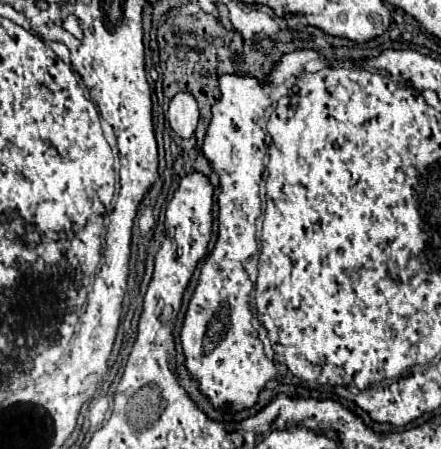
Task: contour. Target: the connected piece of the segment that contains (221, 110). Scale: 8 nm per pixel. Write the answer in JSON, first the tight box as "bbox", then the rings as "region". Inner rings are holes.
{"bbox":[181,50,315,412],"region":[[[305,50],[285,54],[263,84],[251,76],[235,74],[225,74],[219,80],[223,96],[213,104],[213,120],[203,142],[203,152],[221,180],[219,236],[201,268],[199,284],[191,296],[181,330],[185,366],[199,380],[203,394],[207,394],[215,408],[227,404],[231,406],[231,412],[251,408],[257,402],[261,388],[277,374],[275,362],[265,356],[253,326],[255,310],[251,299],[254,299],[256,289],[243,268],[243,262],[249,256],[259,254],[255,224],[262,214],[259,184],[265,172],[263,153],[267,154],[266,136],[255,118],[265,116],[271,108],[271,90],[291,76],[299,76],[311,60],[315,60],[313,52]]]}

